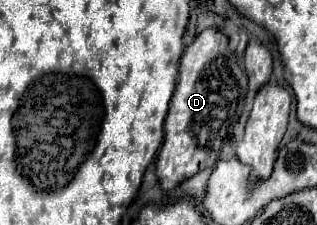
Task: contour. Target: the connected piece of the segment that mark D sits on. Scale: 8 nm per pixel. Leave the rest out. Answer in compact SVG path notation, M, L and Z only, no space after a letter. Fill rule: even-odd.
M207 29L199 33L191 47L185 49L181 63L179 63L179 81L171 99L171 109L165 119L165 143L157 157L157 177L163 191L173 191L179 187L181 181L193 177L195 173L211 167L215 161L221 159L221 153L227 143L231 143L235 125L245 105L245 91L247 91L247 77L243 71L243 63L233 55L229 49L229 39L215 29Z

